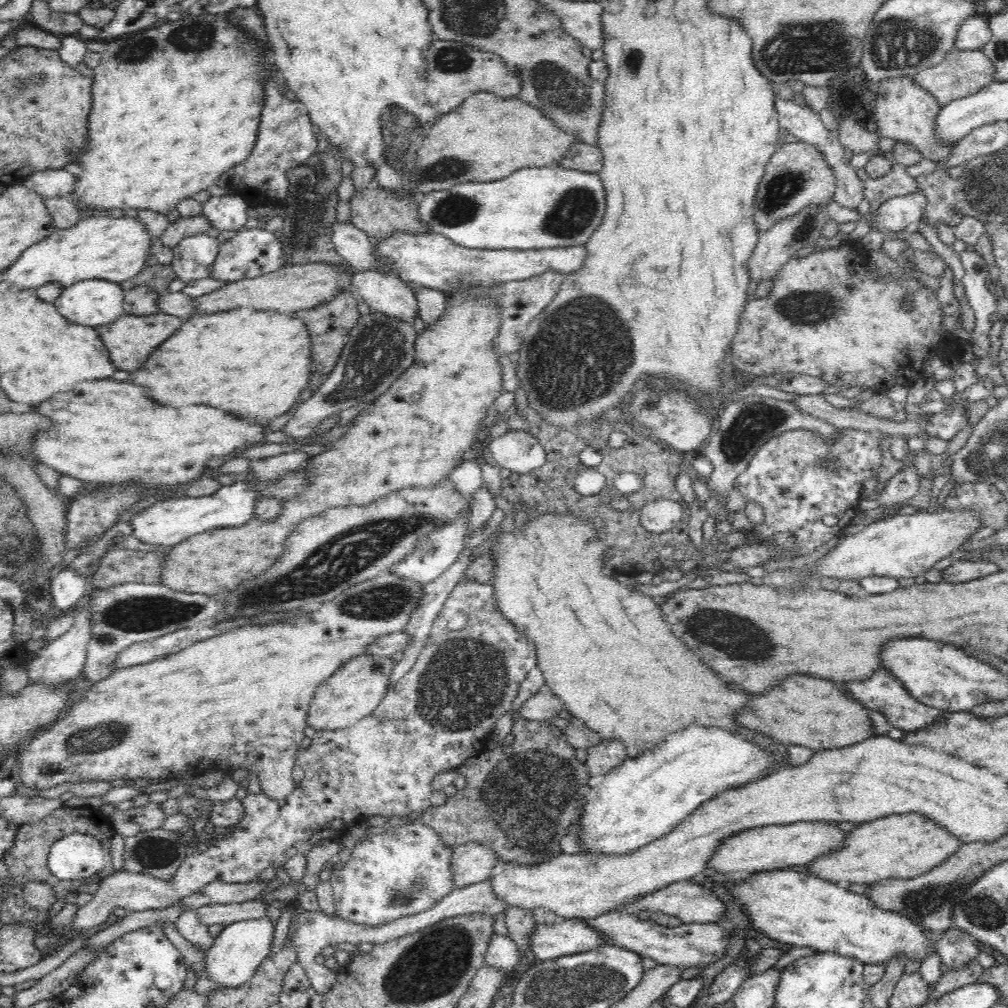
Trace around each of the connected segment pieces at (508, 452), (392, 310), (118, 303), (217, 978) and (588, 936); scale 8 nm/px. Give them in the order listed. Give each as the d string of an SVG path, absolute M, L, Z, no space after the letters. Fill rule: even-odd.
M508 430L507 433L492 440L489 450L499 467L508 468L515 474L529 474L531 470L540 468L547 461L546 451L541 447L538 439L524 431Z
M376 270L354 271L349 290L362 298L372 311L380 311L402 321L412 323L419 312L411 286L391 274Z
M84 280L64 289L53 303L56 310L74 324L101 327L125 313L124 292L118 283Z
M267 916L258 920L242 920L224 926L214 944L205 950L205 977L222 987L239 987L248 982L268 956L275 929Z
M563 919L556 924L536 924L528 937L537 962L588 952L606 941L606 935L594 929L584 919Z

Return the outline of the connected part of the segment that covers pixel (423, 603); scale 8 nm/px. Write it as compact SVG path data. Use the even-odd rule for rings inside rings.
M463 547L462 551L459 553L458 560L456 560L446 572L443 572L436 580L426 583L423 586L423 595L421 596L419 603L415 606L415 609L412 611L412 616L410 616L410 620L408 620L408 626L406 626L406 630L404 630L404 634L408 635L408 640L410 640L410 642L408 642L408 646L404 648L404 652L397 657L397 662L394 666L392 675L390 675L389 690L392 690L392 688L398 684L398 680L402 680L404 675L410 672L417 662L420 652L422 652L430 637L433 622L440 615L447 596L450 596L454 587L462 582L466 567L469 567L469 564L472 562L472 555L470 554L472 554L474 548L475 547L468 549L467 547Z

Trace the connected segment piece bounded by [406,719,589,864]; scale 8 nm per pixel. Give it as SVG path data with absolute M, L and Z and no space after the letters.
M549 719L541 721L517 720L516 722L513 722L511 734L514 736L514 741L512 744L502 746L501 748L495 750L486 750L482 752L482 754L478 754L478 756L466 760L466 763L462 764L462 766L456 770L458 775L466 778L466 784L462 789L458 789L453 797L448 797L445 804L440 805L439 807L430 805L423 812L423 815L420 818L406 823L420 822L421 824L425 824L426 826L433 828L439 834L439 837L443 840L443 843L454 849L458 845L466 842L479 842L479 844L485 844L495 852L495 855L501 862L506 863L536 864L541 863L542 861L550 860L550 857L562 853L561 848L559 847L559 842L563 836L566 836L568 828L574 822L577 822L577 819L581 814L580 806L582 806L582 796L585 796L585 789L588 789L589 777L586 772L585 764L577 760L576 749L572 745L568 744L565 739L565 731L552 725Z

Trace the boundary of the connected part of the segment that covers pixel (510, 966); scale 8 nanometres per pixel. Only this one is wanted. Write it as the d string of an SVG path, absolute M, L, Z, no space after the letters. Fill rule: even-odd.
M494 933L491 936L485 955L486 965L496 967L496 969L500 969L505 974L517 968L520 950L508 935Z

